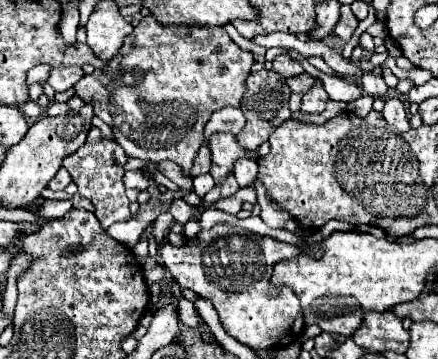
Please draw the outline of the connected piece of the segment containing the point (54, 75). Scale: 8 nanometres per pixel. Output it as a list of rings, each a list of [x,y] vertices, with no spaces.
[[[53,67],[49,71],[47,83],[55,89],[55,93],[63,93],[73,87],[83,77],[81,67]]]

